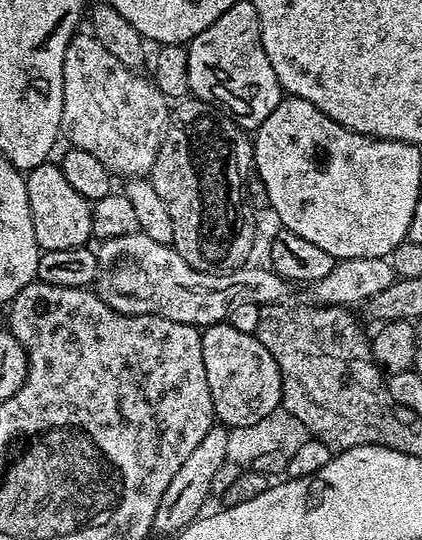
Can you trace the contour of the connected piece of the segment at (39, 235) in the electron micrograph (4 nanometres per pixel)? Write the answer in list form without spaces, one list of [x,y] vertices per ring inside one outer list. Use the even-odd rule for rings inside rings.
[[[45,163],[29,168],[26,173],[26,191],[30,199],[30,215],[34,219],[34,235],[41,250],[62,251],[66,247],[88,245],[92,237],[92,207],[74,187],[66,175],[62,175],[59,164]]]

